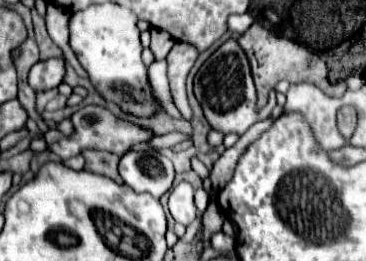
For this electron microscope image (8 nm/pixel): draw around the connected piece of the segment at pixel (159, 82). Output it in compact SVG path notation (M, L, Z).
M166 60L154 61L148 68L148 77L162 109L173 118L182 118L170 92Z

